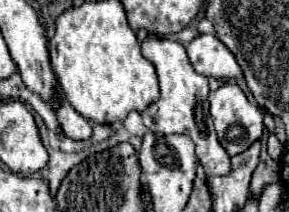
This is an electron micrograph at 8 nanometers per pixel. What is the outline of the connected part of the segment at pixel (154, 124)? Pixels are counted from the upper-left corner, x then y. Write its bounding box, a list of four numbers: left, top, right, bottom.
[141,38,231,176]

